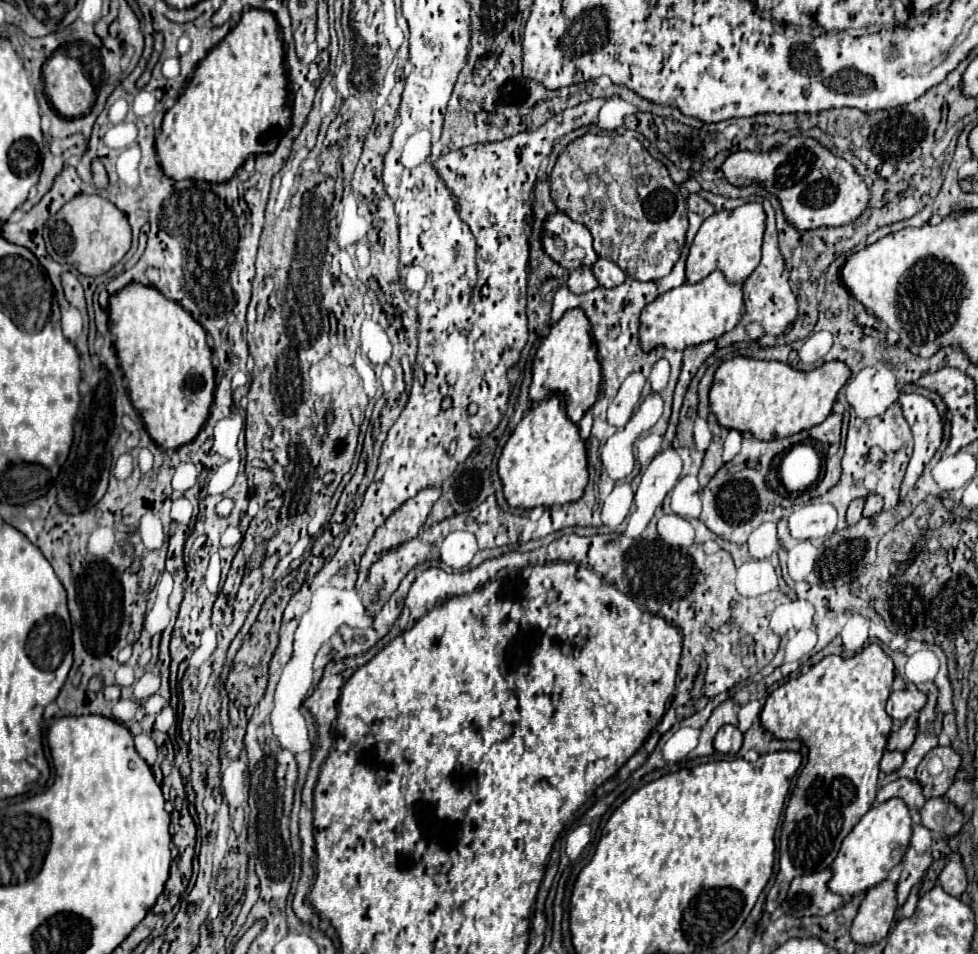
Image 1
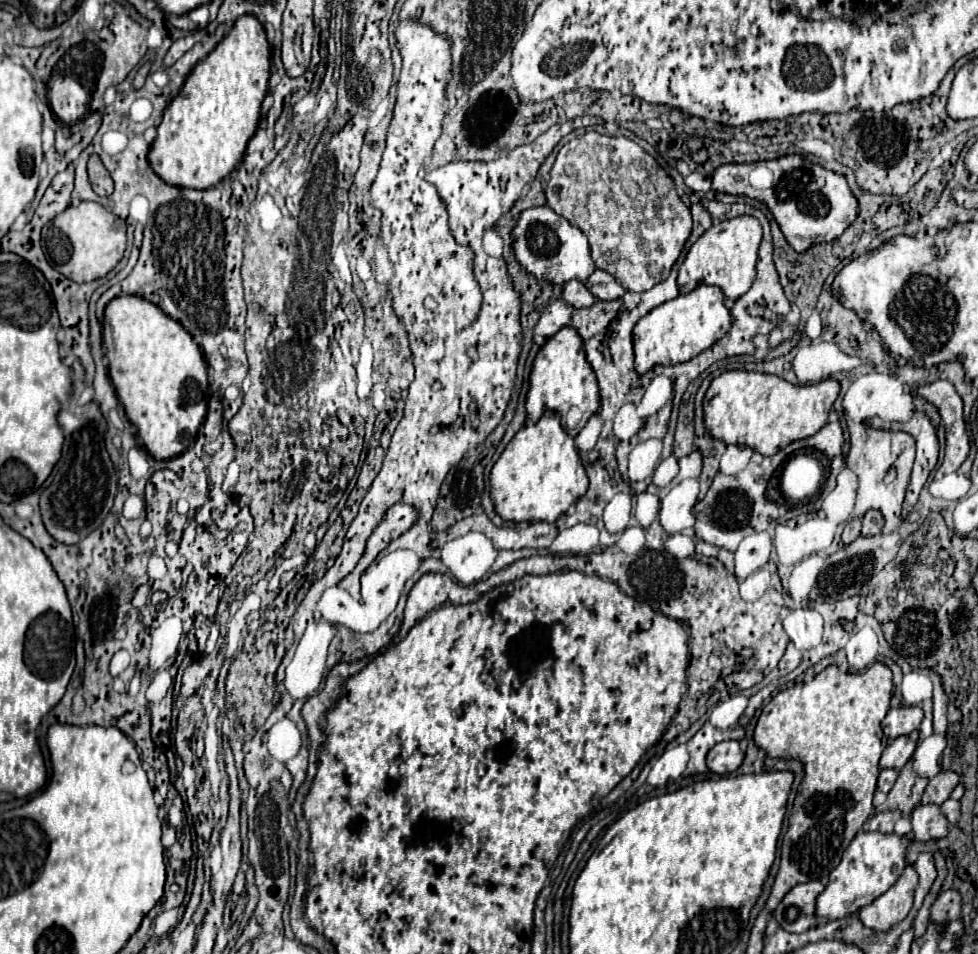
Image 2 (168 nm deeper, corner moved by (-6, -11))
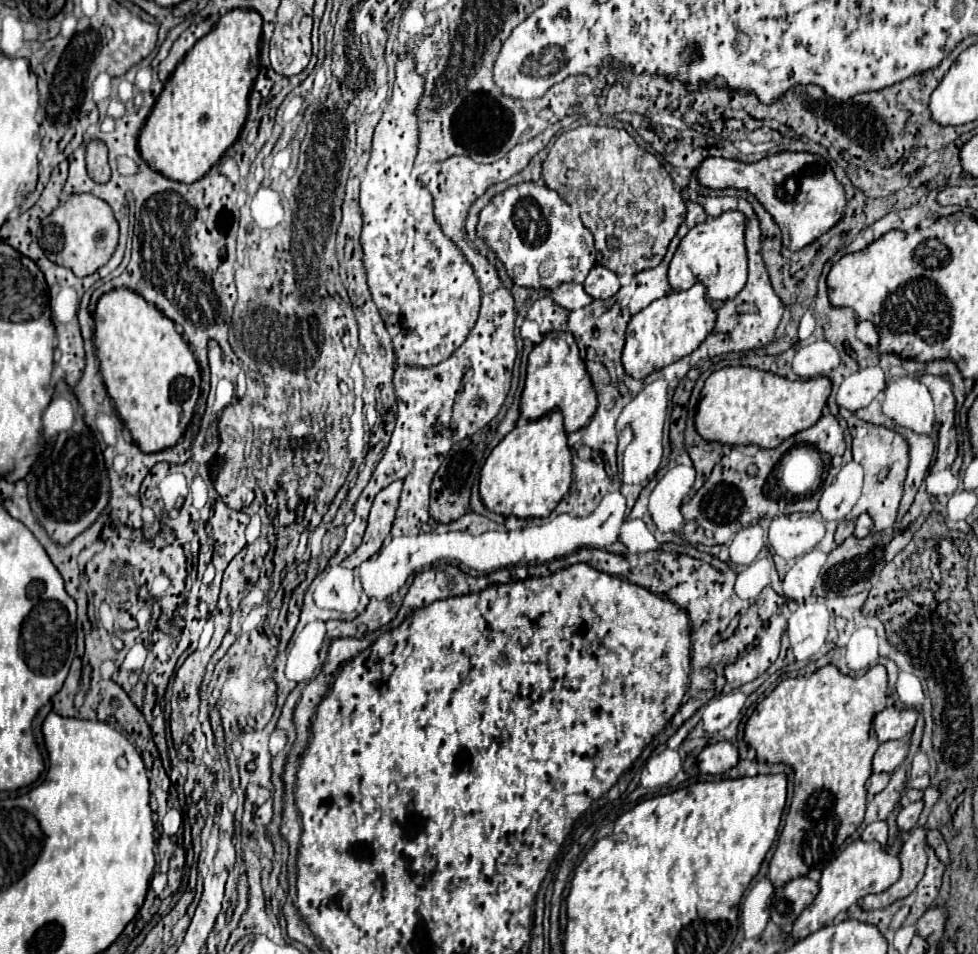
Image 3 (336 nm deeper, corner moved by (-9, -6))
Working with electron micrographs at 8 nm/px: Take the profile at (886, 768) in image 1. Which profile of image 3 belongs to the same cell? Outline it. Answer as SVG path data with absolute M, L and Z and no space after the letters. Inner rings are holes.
M872 773L870 779L866 781L866 791L868 791L868 797L874 797L876 793L880 793L886 783L890 781L890 775L888 773Z

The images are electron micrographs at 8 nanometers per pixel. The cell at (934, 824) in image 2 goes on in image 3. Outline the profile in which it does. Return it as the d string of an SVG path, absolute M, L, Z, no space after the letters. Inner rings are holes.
M916 801L916 803L908 803L906 807L900 809L898 817L896 817L896 825L900 831L910 831L910 827L914 827L914 823L918 821L918 815L922 813L924 803Z

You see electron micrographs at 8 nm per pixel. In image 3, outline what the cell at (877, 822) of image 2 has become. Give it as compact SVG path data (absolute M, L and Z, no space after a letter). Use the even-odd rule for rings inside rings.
M886 821L870 823L870 825L864 829L862 839L864 839L864 841L878 841L878 843L884 847L884 845L886 845L886 839L888 839L888 827L886 827Z

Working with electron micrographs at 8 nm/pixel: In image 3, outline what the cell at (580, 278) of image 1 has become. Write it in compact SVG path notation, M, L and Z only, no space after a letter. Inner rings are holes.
M562 283L558 289L552 291L552 301L568 311L582 309L592 303L590 295L586 295L586 291L580 283Z

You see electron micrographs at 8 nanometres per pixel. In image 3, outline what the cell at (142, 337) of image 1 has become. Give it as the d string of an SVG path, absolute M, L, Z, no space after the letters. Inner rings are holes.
M112 289L98 299L94 311L94 345L100 359L100 373L106 391L134 443L144 453L156 453L174 447L184 435L200 397L198 363L188 343L182 339L180 333L176 333L174 323L170 323L170 319L166 319L166 315L162 315L162 311L158 311L152 303L146 303L142 295L130 289Z

